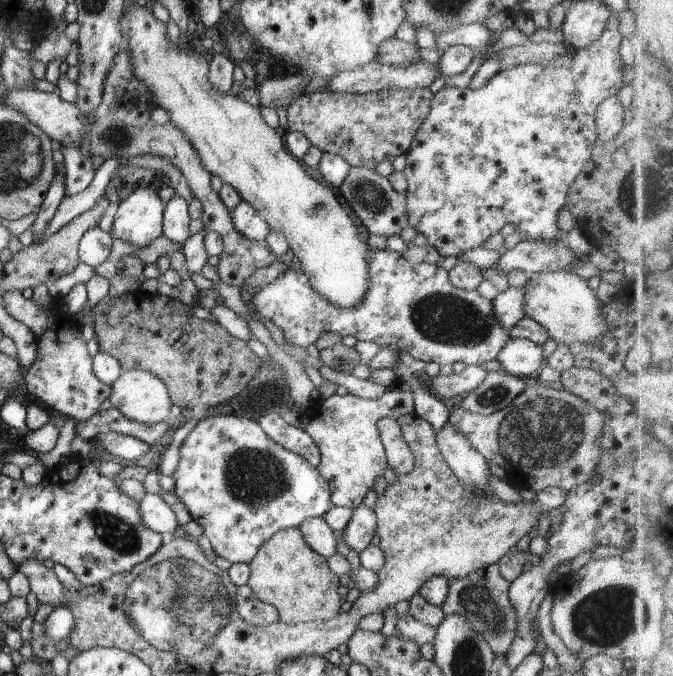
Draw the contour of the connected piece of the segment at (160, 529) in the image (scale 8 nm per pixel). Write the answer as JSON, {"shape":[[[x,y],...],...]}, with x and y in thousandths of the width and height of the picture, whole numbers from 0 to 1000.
{"shape":[[[214,731],[205,743],[211,774],[227,787],[244,790],[248,784],[263,787],[266,774],[259,754],[244,743],[238,731]]]}

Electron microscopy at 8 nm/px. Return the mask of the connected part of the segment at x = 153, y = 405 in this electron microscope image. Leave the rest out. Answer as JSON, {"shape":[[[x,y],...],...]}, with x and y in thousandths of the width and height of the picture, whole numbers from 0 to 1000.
{"shape":[[[190,547],[184,549],[178,559],[163,570],[163,574],[166,574],[160,589],[163,598],[186,618],[220,630],[254,621],[257,596],[247,568],[235,556],[218,549]]]}

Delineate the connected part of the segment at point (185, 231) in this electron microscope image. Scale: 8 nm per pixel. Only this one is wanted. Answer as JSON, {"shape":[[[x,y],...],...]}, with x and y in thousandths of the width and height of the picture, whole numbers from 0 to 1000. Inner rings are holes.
{"shape":[[[262,287],[247,302],[241,331],[242,348],[259,361],[273,364],[273,358],[284,349],[281,340],[284,327],[279,299]]]}

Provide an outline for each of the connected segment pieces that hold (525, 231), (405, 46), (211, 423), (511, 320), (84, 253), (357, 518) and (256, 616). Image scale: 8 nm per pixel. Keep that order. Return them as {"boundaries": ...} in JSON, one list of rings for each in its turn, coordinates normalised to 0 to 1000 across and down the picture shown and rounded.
{"boundaries":[[[[909,19],[903,30],[900,44],[889,59],[880,62],[880,68],[871,68],[847,83],[826,86],[813,95],[776,95],[767,99],[746,104],[728,114],[725,121],[709,133],[698,130],[675,130],[660,127],[643,139],[640,163],[627,186],[612,207],[603,232],[603,249],[599,257],[605,266],[603,311],[606,311],[606,333],[632,351],[658,382],[675,379],[684,382],[694,370],[716,365],[730,349],[738,346],[752,331],[759,330],[773,346],[774,357],[780,355],[832,355],[840,352],[840,345],[828,334],[831,314],[840,308],[844,281],[854,271],[859,257],[865,254],[868,243],[886,226],[884,210],[889,207],[889,189],[886,189],[886,166],[892,151],[906,142],[930,141],[936,108],[921,83],[921,65],[927,56],[918,44],[918,24]]],[[[590,55],[577,56],[562,68],[559,90],[579,98],[609,98],[624,92],[624,71],[617,64],[603,64]]],[[[308,609],[270,654],[267,683],[254,706],[260,713],[257,731],[297,775],[322,822],[345,834],[370,834],[410,787],[443,780],[458,766],[478,765],[493,751],[490,719],[471,692],[403,651],[382,623],[357,615]]],[[[550,370],[547,373],[547,432],[523,456],[502,456],[464,429],[458,408],[449,399],[428,396],[410,417],[392,423],[380,432],[373,447],[380,464],[403,473],[419,491],[426,510],[453,515],[468,509],[484,491],[496,491],[507,499],[525,497],[532,504],[560,507],[565,513],[582,512],[594,521],[606,521],[617,531],[633,537],[646,536],[654,541],[688,536],[692,540],[713,541],[722,536],[738,533],[743,518],[761,503],[756,490],[779,466],[779,423],[756,425],[740,435],[734,445],[719,441],[710,429],[678,426],[669,417],[667,402],[652,392],[637,389],[620,391],[605,385],[591,373],[574,370]]],[[[146,334],[131,340],[117,359],[117,385],[137,396],[146,396],[160,386],[169,358],[166,346],[150,340]]],[[[535,746],[523,760],[523,766],[511,788],[508,788],[508,799],[526,814],[535,817],[551,806],[551,799],[559,790],[562,772],[559,760],[547,749]]],[[[367,865],[351,873],[351,902],[358,914],[376,926],[395,928],[416,919],[413,902],[383,888]]]]}

